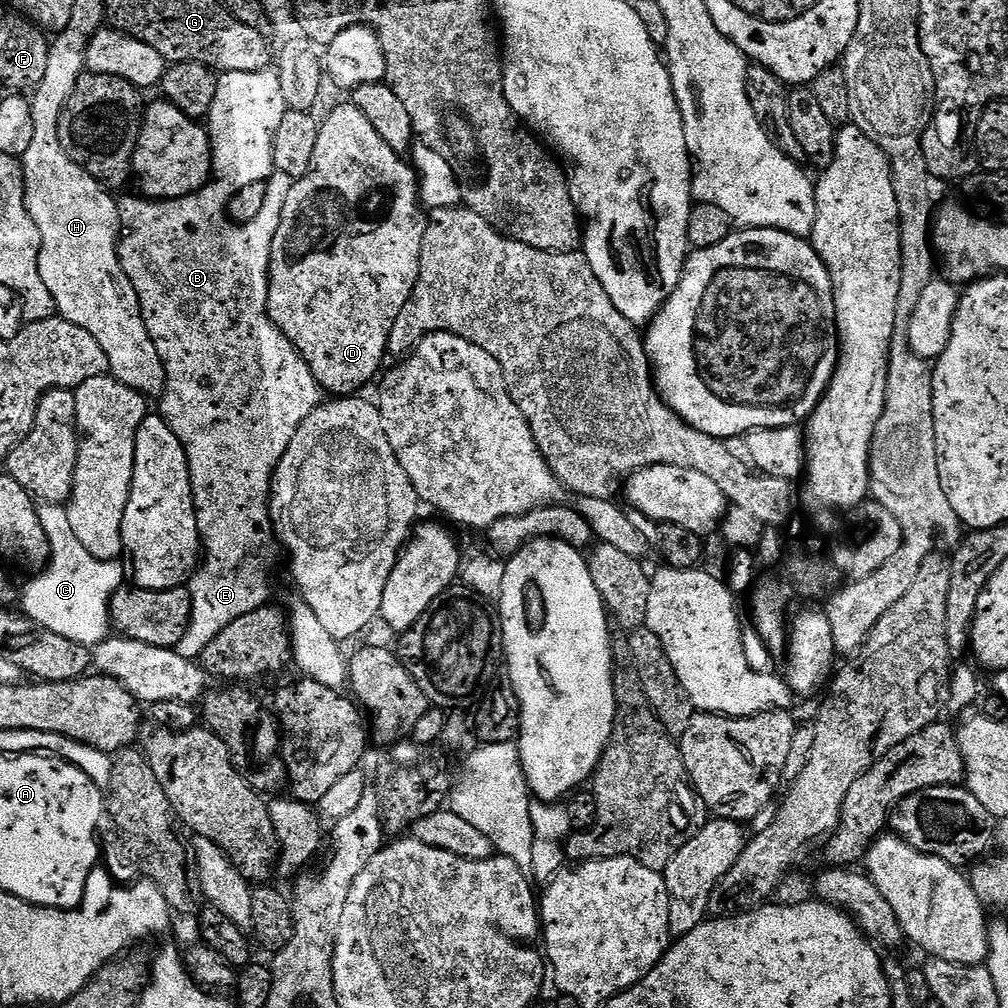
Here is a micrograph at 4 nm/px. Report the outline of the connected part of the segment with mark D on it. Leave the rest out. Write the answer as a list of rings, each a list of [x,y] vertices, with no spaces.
[[[350,102],[340,104],[332,113],[329,114],[325,120],[322,120],[320,129],[318,130],[318,146],[314,148],[314,158],[312,159],[312,171],[301,180],[295,181],[291,185],[292,189],[284,196],[284,209],[280,212],[280,220],[275,221],[274,231],[271,233],[272,249],[270,250],[270,266],[268,267],[268,316],[270,319],[276,321],[276,329],[281,332],[296,347],[296,352],[306,362],[306,366],[310,366],[310,374],[314,374],[314,378],[320,383],[321,389],[325,393],[329,392],[329,397],[332,398],[352,398],[357,395],[359,388],[364,388],[372,379],[375,381],[381,375],[382,367],[380,363],[383,362],[384,356],[389,353],[388,343],[390,342],[390,334],[394,330],[394,322],[398,322],[398,314],[402,314],[402,306],[406,306],[406,302],[410,298],[410,294],[414,290],[416,280],[420,276],[420,261],[423,257],[422,238],[424,237],[424,230],[426,227],[426,216],[422,211],[420,203],[420,193],[418,191],[418,176],[414,171],[413,165],[407,159],[402,158],[401,153],[390,150],[390,146],[386,146],[386,142],[382,142],[382,137],[378,135],[378,130],[374,130],[374,126],[370,126],[370,121],[366,119],[366,114],[362,114],[362,110],[358,110]]]

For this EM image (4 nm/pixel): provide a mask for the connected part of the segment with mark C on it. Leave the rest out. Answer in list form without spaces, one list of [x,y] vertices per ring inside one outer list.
[[[40,504],[38,509],[42,529],[45,530],[46,538],[49,539],[52,555],[46,569],[32,578],[34,580],[30,581],[23,588],[21,596],[19,593],[18,604],[20,600],[23,610],[30,619],[35,621],[34,624],[37,627],[48,629],[52,633],[69,638],[72,642],[78,642],[79,645],[95,648],[102,641],[106,640],[111,633],[109,602],[112,600],[113,593],[120,587],[123,587],[125,583],[125,565],[123,568],[121,561],[107,561],[94,558],[94,554],[90,554],[90,550],[86,550],[86,546],[82,546],[82,542],[78,542],[78,537],[74,535],[74,530],[70,527],[67,507],[58,504]]]

